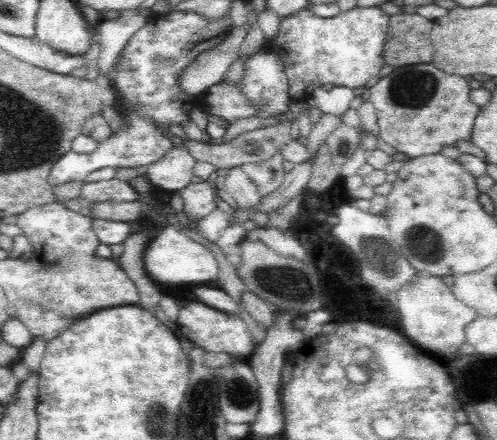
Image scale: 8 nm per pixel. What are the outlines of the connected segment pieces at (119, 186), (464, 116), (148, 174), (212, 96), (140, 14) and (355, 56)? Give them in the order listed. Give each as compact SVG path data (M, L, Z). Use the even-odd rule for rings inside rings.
M116 177L112 180L84 183L81 188L81 196L92 203L106 201L139 201L136 190L134 190L129 182L117 180Z
M432 63L412 64L394 68L385 78L368 90L378 118L380 146L365 152L365 162L381 169L395 156L410 159L427 154L438 154L443 146L458 146L460 140L472 140L475 119L481 106L471 102L469 83L463 77L436 68Z
M173 147L160 160L144 166L144 177L151 185L166 191L182 191L192 183L194 157L184 148Z
M240 80L236 84L228 84L221 81L206 90L207 96L204 97L208 109L206 113L217 117L223 117L232 124L237 119L243 117L254 117L256 111L252 109L249 100L240 93Z
M139 7L120 9L113 20L100 20L92 39L100 46L98 69L107 75L115 66L119 53L126 47L128 39L138 32L154 15L150 9Z
M356 6L334 17L324 18L304 8L280 17L277 30L266 31L263 49L278 56L284 64L293 100L307 99L313 90L331 84L354 89L365 87L370 78L377 76L384 63L384 44L389 15L378 6Z

